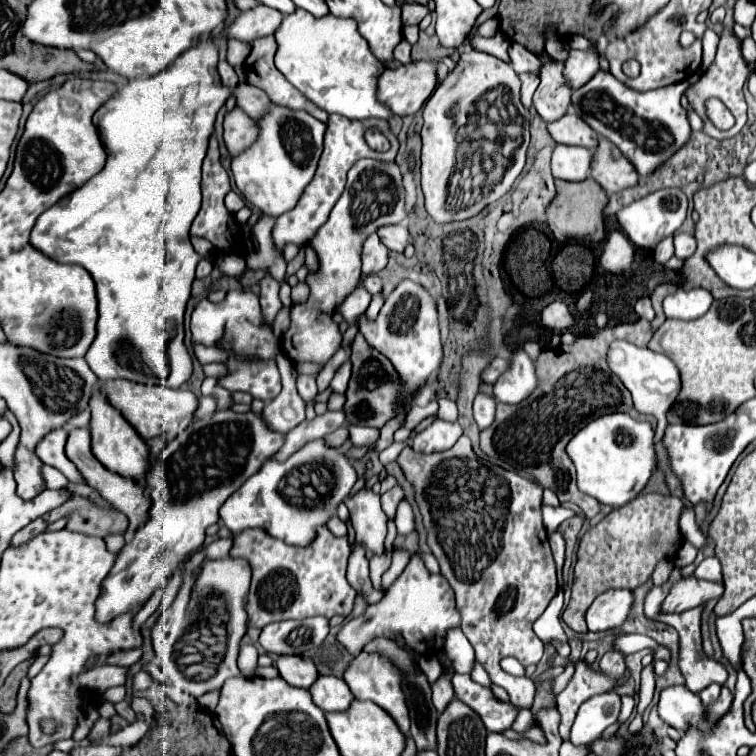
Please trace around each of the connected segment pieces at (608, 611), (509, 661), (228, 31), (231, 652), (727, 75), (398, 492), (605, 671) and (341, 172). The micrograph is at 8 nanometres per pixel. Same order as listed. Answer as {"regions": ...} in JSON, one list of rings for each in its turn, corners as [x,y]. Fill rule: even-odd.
{"regions":[[[[611,589],[599,595],[585,613],[585,623],[589,631],[605,631],[619,627],[631,611],[633,595],[627,589]]],[[[505,657],[503,661],[501,661],[501,667],[509,673],[509,675],[523,675],[525,673],[525,669],[523,669],[523,665],[515,659],[515,657]]],[[[263,5],[251,11],[241,11],[239,17],[225,27],[225,39],[253,41],[265,35],[273,35],[279,27],[279,21],[283,21],[283,13],[267,9]]],[[[241,557],[207,559],[203,561],[195,583],[189,591],[185,617],[181,621],[181,637],[175,645],[169,641],[169,633],[161,631],[161,623],[153,627],[153,645],[157,651],[157,663],[167,673],[171,685],[181,687],[185,693],[199,699],[207,691],[223,687],[231,677],[239,677],[237,667],[239,643],[247,631],[247,589],[251,585],[251,565]]],[[[723,31],[721,41],[719,41],[719,49],[717,49],[717,55],[715,55],[715,61],[713,61],[713,63],[709,65],[709,69],[707,69],[705,73],[701,73],[701,77],[699,77],[691,87],[687,87],[687,91],[685,91],[685,97],[687,97],[687,101],[689,101],[689,109],[693,109],[693,111],[703,119],[703,133],[711,135],[713,139],[729,139],[729,137],[733,137],[733,135],[737,135],[737,133],[741,131],[741,127],[743,127],[745,121],[747,121],[747,103],[745,103],[745,99],[743,99],[743,85],[745,85],[745,81],[749,79],[749,75],[751,75],[751,69],[747,67],[747,63],[745,63],[743,57],[741,57],[741,49],[739,49],[737,37],[735,37],[733,33],[729,33],[729,31]],[[709,97],[721,99],[721,101],[725,103],[725,107],[733,113],[735,125],[733,125],[729,131],[719,131],[711,121],[705,121],[705,107],[703,107],[703,105],[705,105],[705,101],[707,101]]],[[[395,485],[393,489],[389,489],[387,493],[381,495],[381,505],[383,505],[383,511],[387,517],[395,515],[395,509],[397,509],[401,499],[403,499],[403,489],[399,485]]],[[[608,651],[599,659],[599,669],[591,669],[583,661],[575,663],[575,673],[565,687],[557,695],[557,709],[561,713],[561,725],[559,733],[563,741],[569,739],[571,725],[575,721],[577,709],[581,703],[585,703],[589,697],[611,691],[617,681],[621,681],[625,675],[625,657],[617,651]]],[[[329,115],[327,133],[325,133],[325,149],[321,153],[317,173],[315,173],[313,181],[307,185],[303,197],[299,197],[299,205],[295,205],[295,209],[291,209],[291,211],[287,211],[287,213],[283,213],[283,215],[277,217],[277,223],[275,223],[275,229],[273,229],[275,245],[279,249],[283,249],[285,243],[295,243],[299,247],[307,245],[313,239],[315,231],[327,221],[333,205],[341,197],[341,193],[345,189],[345,177],[347,177],[347,171],[351,169],[351,165],[357,159],[363,159],[363,157],[371,157],[371,159],[377,159],[377,161],[395,161],[397,149],[399,149],[399,141],[393,135],[393,131],[391,131],[391,127],[389,127],[387,121],[379,121],[379,119],[375,119],[375,121],[351,121],[351,119],[343,117],[343,115]],[[367,127],[379,127],[383,131],[383,135],[389,137],[391,149],[387,153],[373,151],[365,143],[363,133],[365,133]]]]}

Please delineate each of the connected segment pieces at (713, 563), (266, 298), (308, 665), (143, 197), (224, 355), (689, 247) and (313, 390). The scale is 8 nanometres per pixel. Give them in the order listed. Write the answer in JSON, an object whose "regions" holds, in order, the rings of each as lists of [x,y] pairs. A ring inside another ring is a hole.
{"regions":[[[[705,557],[701,561],[701,565],[695,569],[695,577],[697,579],[707,579],[707,581],[721,583],[723,577],[721,577],[721,565],[719,565],[717,557]]],[[[267,275],[263,281],[261,281],[261,309],[263,309],[263,315],[267,317],[269,325],[273,325],[273,319],[277,315],[277,311],[283,307],[281,301],[279,301],[279,283]]],[[[279,655],[275,661],[275,667],[279,669],[279,675],[287,683],[291,683],[295,687],[303,687],[303,689],[309,689],[313,685],[313,681],[319,677],[311,657]]],[[[205,35],[199,39],[199,45],[187,49],[185,53],[181,53],[165,71],[161,71],[159,75],[155,77],[141,77],[141,79],[129,79],[125,85],[119,87],[119,91],[115,93],[115,97],[111,97],[93,117],[93,123],[95,127],[99,129],[99,139],[103,143],[103,149],[109,151],[109,157],[107,157],[107,163],[103,167],[101,173],[97,173],[95,177],[91,177],[81,189],[75,189],[73,193],[69,193],[67,197],[63,197],[63,201],[55,203],[51,209],[47,209],[45,213],[39,215],[39,221],[35,223],[35,229],[31,231],[31,239],[29,239],[29,245],[37,251],[41,251],[43,255],[55,259],[57,263],[77,263],[81,267],[85,267],[95,285],[97,285],[97,301],[99,301],[99,321],[97,321],[97,337],[93,341],[93,345],[89,347],[85,359],[89,363],[89,367],[95,371],[95,375],[99,379],[127,379],[127,381],[135,381],[135,383],[143,383],[143,385],[165,385],[165,387],[171,387],[171,389],[179,389],[185,381],[189,381],[191,373],[193,373],[193,359],[191,355],[187,353],[187,347],[185,347],[185,329],[183,329],[183,315],[185,315],[185,307],[187,307],[187,301],[189,301],[189,295],[191,295],[191,283],[195,279],[195,265],[199,263],[199,259],[206,258],[211,261],[213,265],[218,268],[224,275],[229,277],[243,276],[246,269],[246,261],[244,256],[235,255],[207,255],[202,257],[195,253],[191,241],[189,241],[189,227],[191,227],[191,221],[195,219],[195,213],[199,213],[199,207],[201,207],[201,163],[205,159],[205,153],[207,153],[207,145],[209,145],[209,137],[213,133],[213,123],[215,123],[215,115],[217,111],[225,105],[225,101],[229,97],[235,97],[237,105],[245,109],[245,113],[253,119],[257,115],[263,113],[263,109],[267,109],[267,103],[269,103],[269,97],[267,93],[263,93],[263,89],[259,87],[253,87],[249,83],[243,83],[243,87],[223,87],[221,79],[219,79],[219,73],[217,73],[217,59],[219,59],[219,49],[213,41],[213,35]],[[167,365],[169,369],[169,377],[167,379],[161,379],[155,375],[155,369],[157,367],[163,367]]],[[[195,345],[195,355],[201,363],[213,363],[213,361],[227,361],[229,353],[219,349],[219,347],[205,347],[205,345]]],[[[675,233],[673,235],[673,245],[675,245],[675,257],[679,257],[679,259],[691,257],[697,249],[697,241],[689,233]]],[[[299,377],[297,379],[297,391],[306,402],[306,418],[314,418],[316,416],[314,405],[315,395],[317,395],[317,385],[315,385],[315,377]]]]}

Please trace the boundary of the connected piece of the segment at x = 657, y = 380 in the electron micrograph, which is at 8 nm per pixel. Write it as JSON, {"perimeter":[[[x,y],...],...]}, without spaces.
{"perimeter":[[[613,341],[607,351],[607,363],[609,363],[611,373],[615,373],[621,379],[621,383],[629,389],[633,403],[635,403],[635,409],[639,413],[653,415],[657,419],[654,437],[656,445],[662,440],[667,427],[665,413],[671,409],[671,405],[675,403],[675,397],[681,389],[681,379],[679,379],[679,371],[675,367],[675,363],[663,353],[649,351],[647,347],[637,347],[629,341]]]}

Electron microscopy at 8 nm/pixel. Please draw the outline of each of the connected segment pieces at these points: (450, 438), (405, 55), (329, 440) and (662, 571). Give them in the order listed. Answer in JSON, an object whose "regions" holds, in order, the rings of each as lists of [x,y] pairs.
{"regions":[[[[437,417],[425,431],[421,431],[413,437],[411,449],[415,449],[417,453],[447,451],[457,443],[461,433],[463,433],[463,429],[457,421],[451,423],[451,421],[443,421]]],[[[403,39],[403,41],[397,45],[397,49],[395,49],[395,59],[397,59],[399,63],[405,63],[405,65],[407,65],[407,63],[411,63],[411,55],[409,55],[409,53],[411,53],[411,45]]],[[[339,427],[335,433],[329,433],[325,437],[325,445],[327,447],[341,447],[349,437],[349,429],[347,427]]],[[[663,559],[663,561],[657,563],[657,567],[653,571],[653,585],[663,585],[663,583],[669,581],[669,577],[671,577],[671,573],[669,573],[669,559]]]]}

